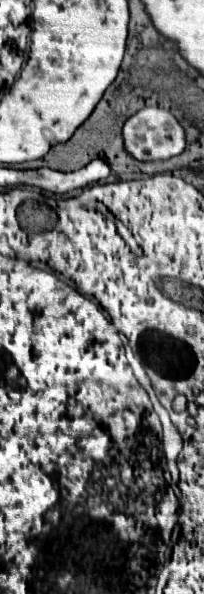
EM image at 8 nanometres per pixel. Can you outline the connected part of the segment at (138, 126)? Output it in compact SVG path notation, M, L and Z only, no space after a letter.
M142 108L134 116L130 116L122 126L122 142L124 142L124 152L138 162L168 160L182 154L186 148L184 128L172 116L172 112L164 108Z

